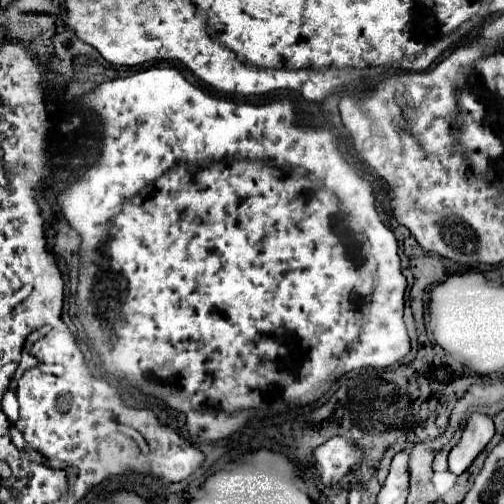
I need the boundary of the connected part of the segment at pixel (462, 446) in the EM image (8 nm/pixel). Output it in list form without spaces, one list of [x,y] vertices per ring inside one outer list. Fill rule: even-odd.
[[[472,413],[464,427],[464,435],[458,445],[448,455],[448,471],[452,475],[462,475],[476,459],[484,447],[494,437],[494,423],[488,415]]]

